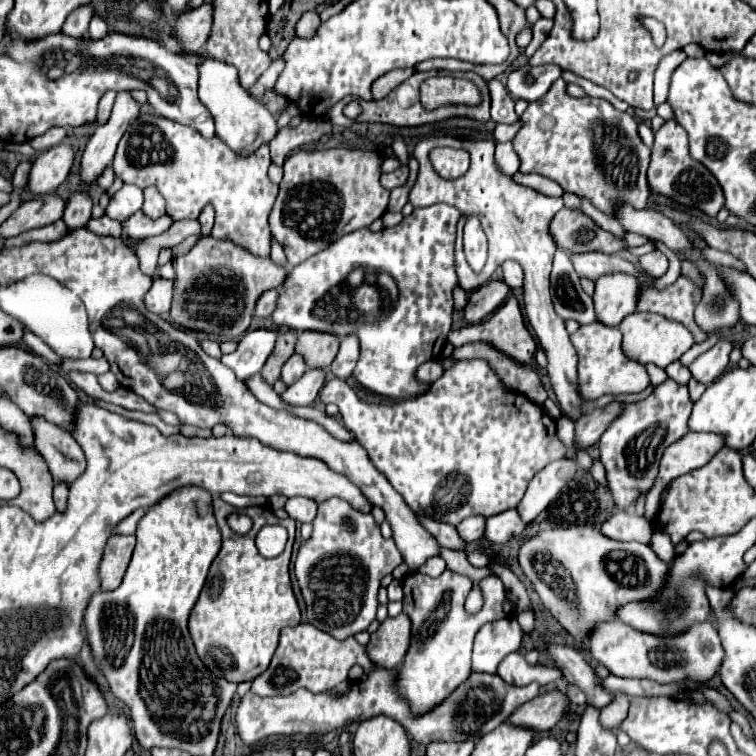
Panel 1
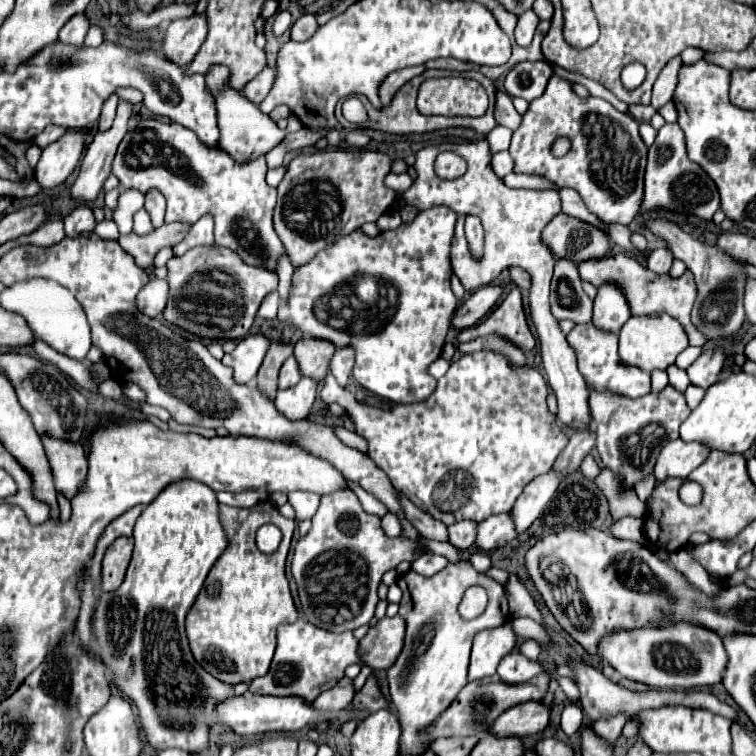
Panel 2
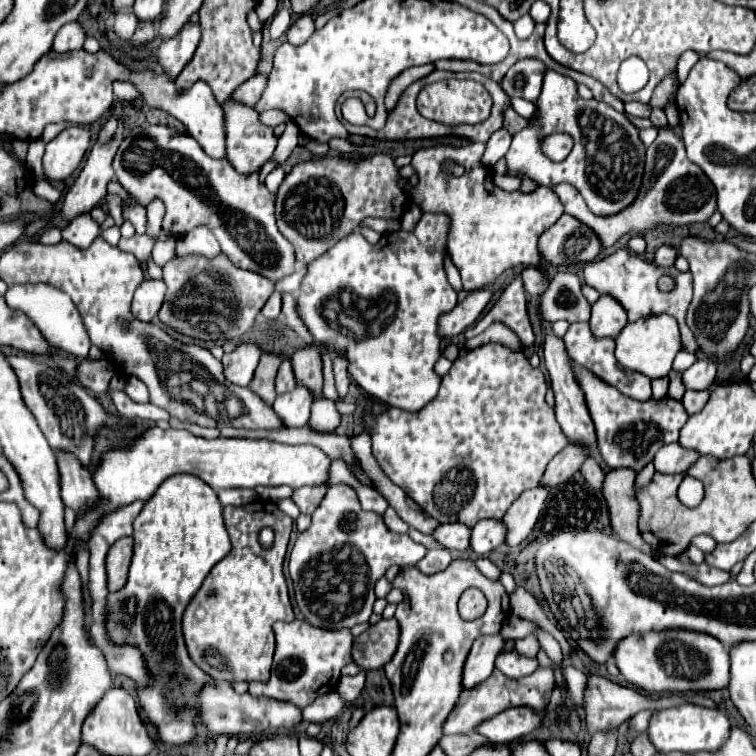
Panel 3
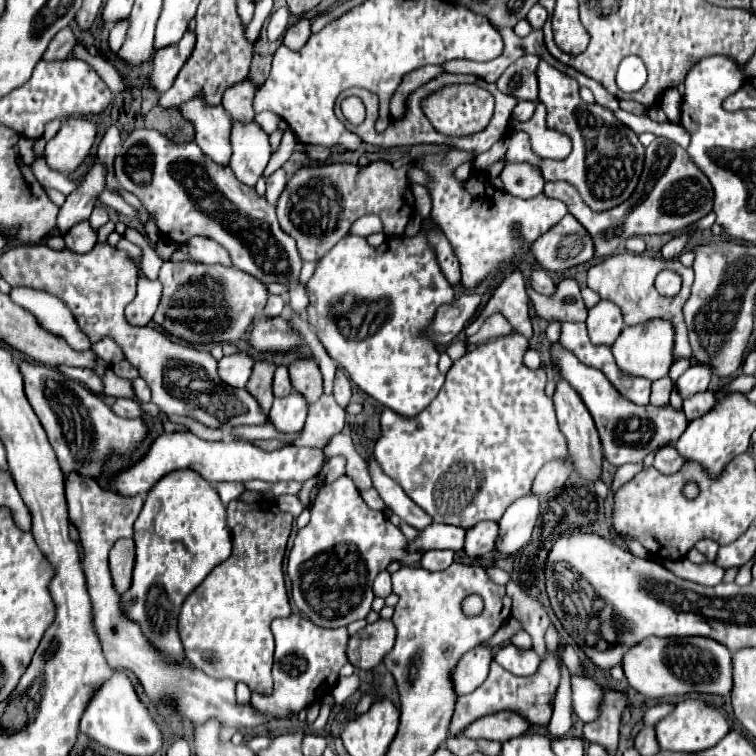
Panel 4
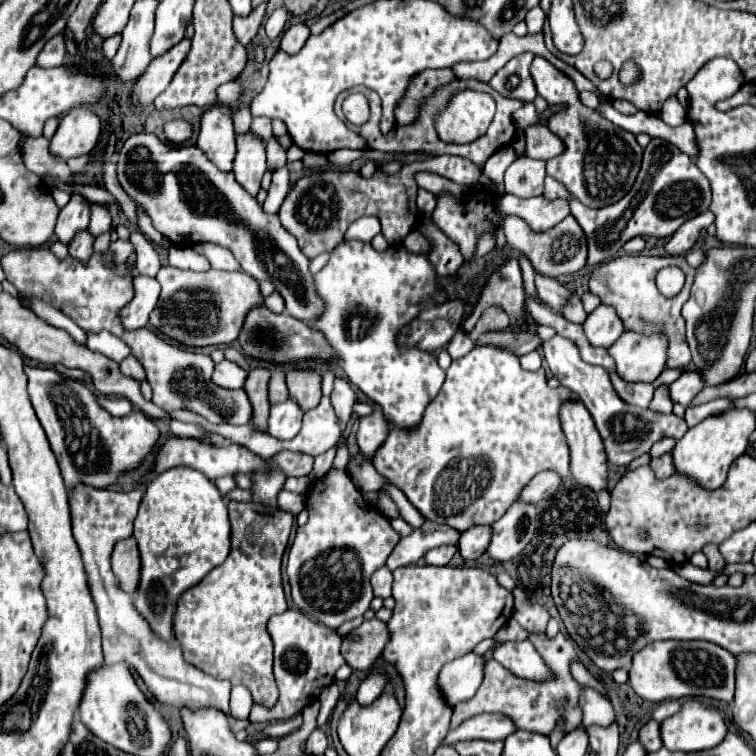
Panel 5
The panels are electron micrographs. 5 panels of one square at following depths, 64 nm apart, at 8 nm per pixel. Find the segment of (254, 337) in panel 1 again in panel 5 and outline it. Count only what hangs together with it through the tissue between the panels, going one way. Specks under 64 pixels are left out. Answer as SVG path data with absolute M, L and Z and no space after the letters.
M222 360L216 364L212 380L222 388L242 388L246 382L246 370L240 368L236 362Z

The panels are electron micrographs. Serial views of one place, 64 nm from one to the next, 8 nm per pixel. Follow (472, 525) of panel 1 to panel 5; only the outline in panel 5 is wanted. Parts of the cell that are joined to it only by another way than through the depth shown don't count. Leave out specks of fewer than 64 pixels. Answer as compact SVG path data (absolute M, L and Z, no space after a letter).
M424 522L422 528L416 528L410 536L406 536L398 542L398 546L390 554L386 566L390 570L396 570L400 566L418 562L432 548L438 548L438 546L444 546L450 542L454 542L454 546L458 546L458 538L460 538L460 532L452 530L450 526L438 526L436 522Z

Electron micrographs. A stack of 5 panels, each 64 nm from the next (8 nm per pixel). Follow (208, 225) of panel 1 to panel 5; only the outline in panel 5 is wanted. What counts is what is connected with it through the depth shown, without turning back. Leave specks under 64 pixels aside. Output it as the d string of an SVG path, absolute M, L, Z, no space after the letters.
M200 242L200 244L194 244L192 250L202 254L204 258L208 258L212 268L218 268L218 270L240 270L240 264L234 260L234 256L226 248L218 246L218 244Z

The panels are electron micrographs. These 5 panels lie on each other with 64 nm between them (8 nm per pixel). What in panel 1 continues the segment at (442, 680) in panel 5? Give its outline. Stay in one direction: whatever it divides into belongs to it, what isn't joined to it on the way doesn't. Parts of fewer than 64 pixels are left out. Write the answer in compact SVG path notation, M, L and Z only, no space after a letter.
M514 616L502 618L498 622L488 622L486 626L482 626L474 640L472 670L494 674L504 656L520 650L522 636L524 632Z

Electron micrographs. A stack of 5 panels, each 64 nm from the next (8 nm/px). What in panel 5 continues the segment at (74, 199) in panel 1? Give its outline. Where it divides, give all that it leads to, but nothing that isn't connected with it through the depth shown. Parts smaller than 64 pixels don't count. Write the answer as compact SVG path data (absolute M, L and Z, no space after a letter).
M80 230L78 234L74 234L74 238L70 240L70 256L78 258L82 262L86 262L90 258L90 254L94 252L94 236L88 230Z

